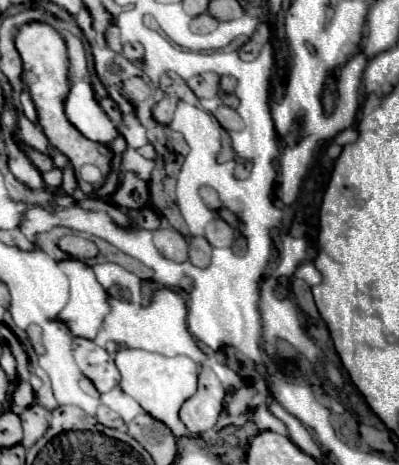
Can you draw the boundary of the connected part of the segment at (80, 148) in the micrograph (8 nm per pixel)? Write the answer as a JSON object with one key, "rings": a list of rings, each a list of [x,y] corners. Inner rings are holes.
{"rings":[[[26,23],[16,35],[16,49],[22,59],[22,83],[30,91],[30,97],[38,111],[38,123],[52,147],[56,147],[70,159],[76,175],[86,163],[96,165],[98,169],[110,169],[110,155],[104,153],[102,145],[80,137],[80,131],[64,115],[64,97],[68,95],[68,57],[66,45],[56,29],[46,23]]]}

